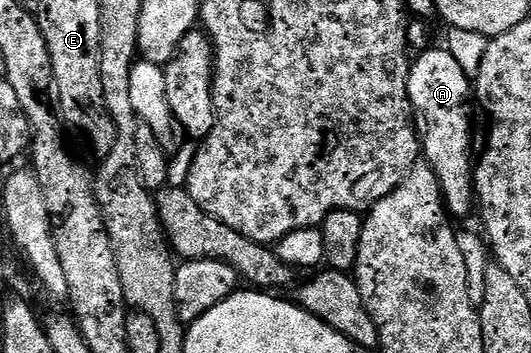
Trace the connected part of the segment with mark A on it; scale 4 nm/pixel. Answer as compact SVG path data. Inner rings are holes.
M433 47L412 61L408 90L413 110L428 120L428 126L422 129L423 160L438 175L449 214L456 219L464 217L474 209L472 117L468 114L468 100L474 97L473 82L447 48Z

